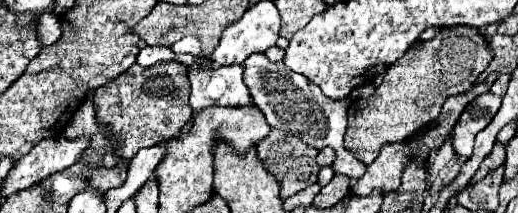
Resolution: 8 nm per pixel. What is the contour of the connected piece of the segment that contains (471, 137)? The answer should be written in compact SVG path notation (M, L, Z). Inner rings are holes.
M485 92L463 110L451 132L451 142L459 156L471 158L477 132L481 132L493 120L499 106L501 106L501 98L491 92Z

